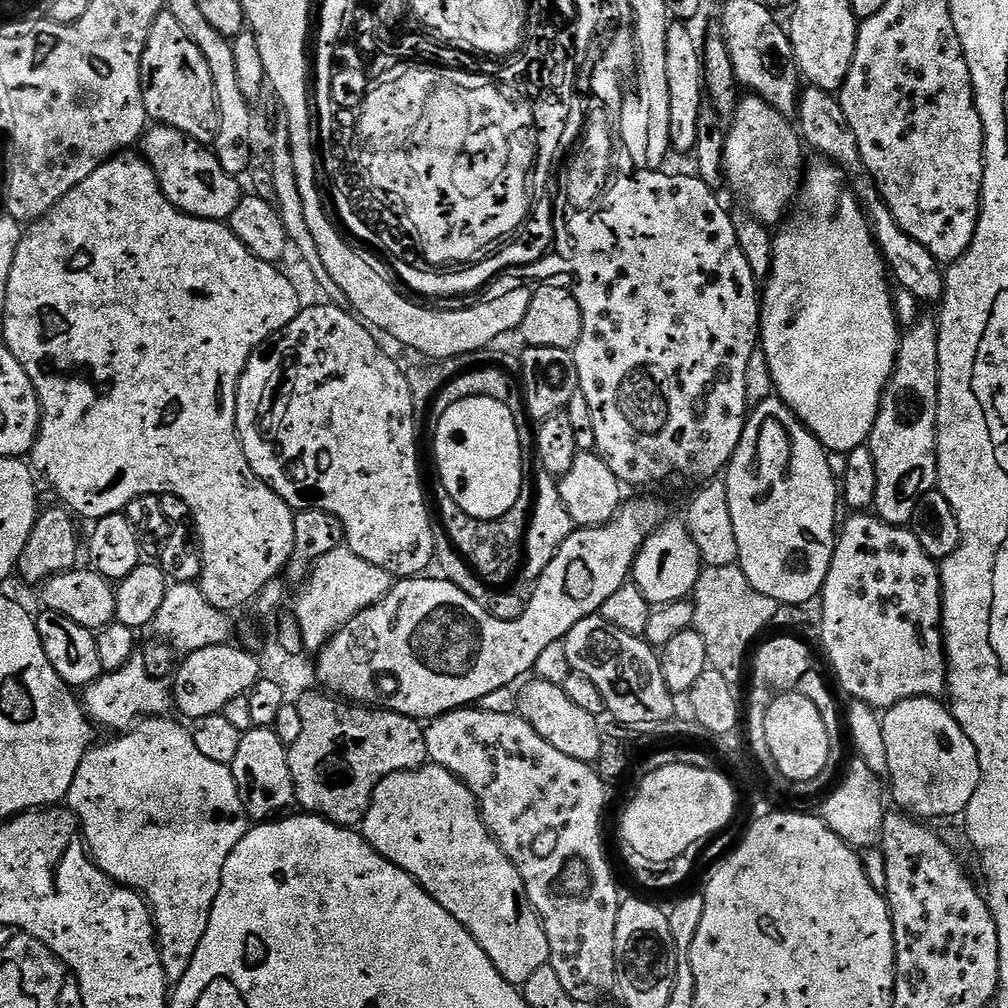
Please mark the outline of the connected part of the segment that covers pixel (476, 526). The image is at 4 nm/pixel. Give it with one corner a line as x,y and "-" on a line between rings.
524,496
524,500
518,500
501,520
475,520
464,515
462,506
458,506
454,498
448,500
448,524
444,527
446,534
485,584
504,586
512,575
512,579
517,575
522,564
522,545
533,503
534,496

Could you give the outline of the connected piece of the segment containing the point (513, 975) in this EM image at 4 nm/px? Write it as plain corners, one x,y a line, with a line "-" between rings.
429,762
422,768
382,778
364,816
362,835
375,852
406,870
406,874
423,886
442,910
466,926
506,982
522,986
530,974
549,963
550,942
546,938
544,922
528,901
522,874
518,874
514,862
510,862
500,843
492,837
492,831
484,824
472,791
450,770

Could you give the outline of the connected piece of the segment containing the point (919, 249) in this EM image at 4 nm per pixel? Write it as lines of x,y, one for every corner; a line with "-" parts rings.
805,87
800,93
799,116
798,131
803,143
811,151
813,148
816,154
840,165
849,177
860,175
856,184
854,183
856,198
862,202
868,224
872,228
872,237
876,239
876,244
884,256
885,265
894,277
895,283
899,287
910,290
910,294
914,294
914,298
918,298
921,305
939,305
944,298
942,265
934,258
934,254
930,254
930,250
926,250
926,246
922,246
922,242
914,242
914,238
910,238
910,234
906,234
906,230
898,226
894,214
880,198
880,189
876,187
876,181
867,174
861,174
864,172
864,163
858,150
858,138
854,138
854,130
850,130
850,122
846,122
846,114
842,110
839,99
833,93
821,88

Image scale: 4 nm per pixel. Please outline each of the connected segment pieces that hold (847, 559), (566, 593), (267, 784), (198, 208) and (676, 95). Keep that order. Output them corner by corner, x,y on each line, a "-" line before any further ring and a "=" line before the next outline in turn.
852,514
849,517
845,524
843,521
836,538
836,549
832,555
830,570
826,574
826,582
822,593
824,609
818,612
820,640
824,643
824,652
828,655
828,660
832,663
832,668
836,671
841,686
852,695
851,699
853,701
868,704
877,710
887,710
898,702
918,698
919,696
943,697
948,687
950,665
942,631
944,607
942,606
942,586
940,585
940,569
937,561
932,560
930,554
926,554
926,550
922,550
922,545
918,542
918,538
914,538
911,527
888,524
875,514
=
640,496
629,504
628,501
621,503
616,517
608,524
599,524
596,528
577,527
570,538
562,542
558,554
554,554
554,562
536,579
536,587
527,597
523,614
510,622
494,618
485,605
474,602
470,594
458,590
458,586
446,579
397,579
380,601
362,610
362,614
333,634
328,645
320,649
314,660
317,681
324,683
329,693
339,694
349,701
363,702
421,722
444,716
456,708
479,705
486,694
515,685
519,676
527,677
550,642
563,640
582,618
597,615
602,602
606,602
614,590
629,583
632,564
644,539
668,519
668,508
662,501
=
253,727
243,733
238,742
238,754
230,767
249,821
268,822
283,813
280,812
283,808
293,807
296,791
290,774
288,748
272,728
=
152,126
145,131
138,148
154,170
166,198
180,212
221,222
227,222
230,214
234,214
234,206
238,206
242,195
241,181
222,170
222,162
218,162
211,147
173,128
=
672,22
666,34
666,82
670,86
670,142
672,152
695,153
698,142
698,116
706,104
702,48
692,37
687,23

